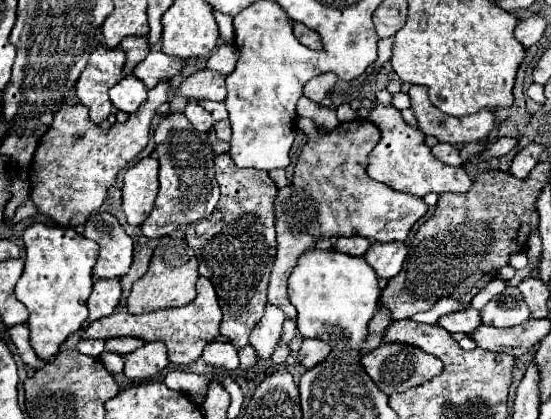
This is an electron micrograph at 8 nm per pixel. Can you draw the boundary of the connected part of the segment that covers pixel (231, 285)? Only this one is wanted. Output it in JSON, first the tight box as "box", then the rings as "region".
{"box":[186,155,276,347],"region":[[[216,155],[216,181],[220,183],[220,201],[208,219],[188,225],[186,241],[198,259],[198,271],[212,281],[224,313],[220,333],[228,335],[236,347],[248,345],[248,337],[264,315],[266,287],[276,257],[274,209],[276,183],[266,171],[240,169],[232,157]]]}

